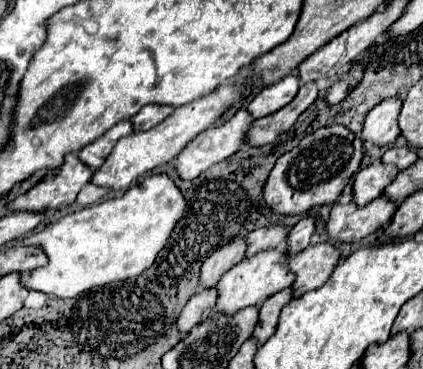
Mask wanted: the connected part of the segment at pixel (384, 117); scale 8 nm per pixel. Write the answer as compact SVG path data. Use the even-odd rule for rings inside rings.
M399 98L381 100L365 118L363 140L371 140L377 146L389 146L399 136L397 118L403 102Z

